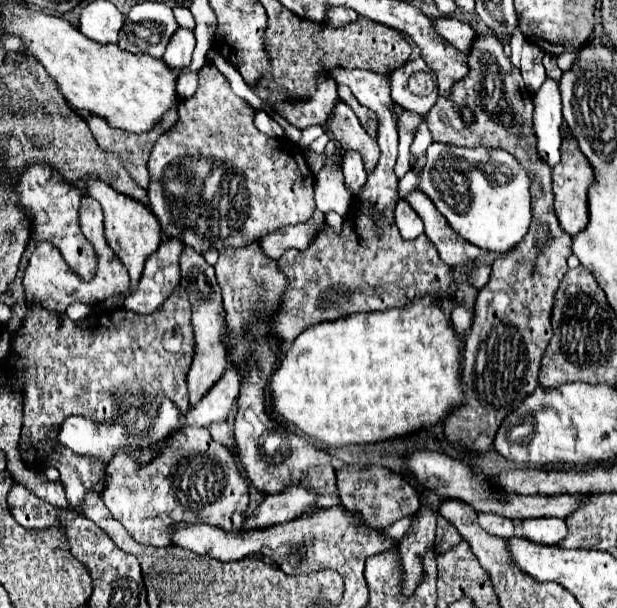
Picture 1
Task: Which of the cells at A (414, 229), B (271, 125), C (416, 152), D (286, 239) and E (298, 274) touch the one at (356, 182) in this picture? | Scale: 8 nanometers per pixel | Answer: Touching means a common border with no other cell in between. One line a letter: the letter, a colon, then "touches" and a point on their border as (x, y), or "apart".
A: apart
B: apart
C: apart
D: apart
E: touches (361, 186)

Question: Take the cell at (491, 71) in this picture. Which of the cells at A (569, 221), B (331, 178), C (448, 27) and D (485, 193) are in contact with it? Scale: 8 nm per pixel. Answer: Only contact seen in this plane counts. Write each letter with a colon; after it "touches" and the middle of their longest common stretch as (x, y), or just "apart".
A: touches (553, 192)
B: apart
C: touches (471, 43)
D: touches (493, 147)

